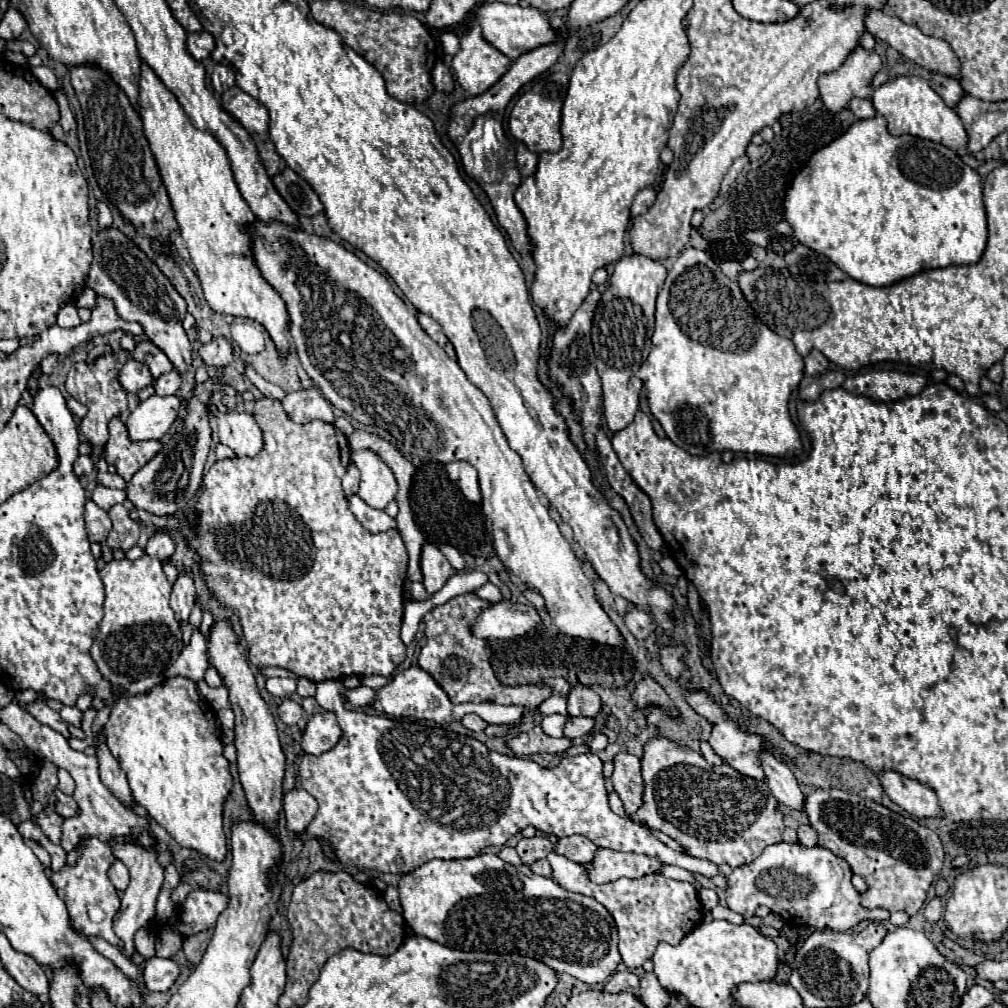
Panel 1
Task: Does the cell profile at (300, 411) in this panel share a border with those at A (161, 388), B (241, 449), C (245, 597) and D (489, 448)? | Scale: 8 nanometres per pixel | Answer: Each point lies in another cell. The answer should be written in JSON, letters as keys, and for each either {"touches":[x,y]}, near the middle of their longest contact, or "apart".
{"A":"apart","B":"apart","C":{"touches":[302,423]},"D":{"touches":[323,395]}}

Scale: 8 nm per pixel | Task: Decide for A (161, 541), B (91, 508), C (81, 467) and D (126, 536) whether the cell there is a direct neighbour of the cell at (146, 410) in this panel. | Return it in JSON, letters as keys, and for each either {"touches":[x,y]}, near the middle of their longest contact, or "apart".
{"A":"apart","B":"apart","C":"apart","D":"apart"}

